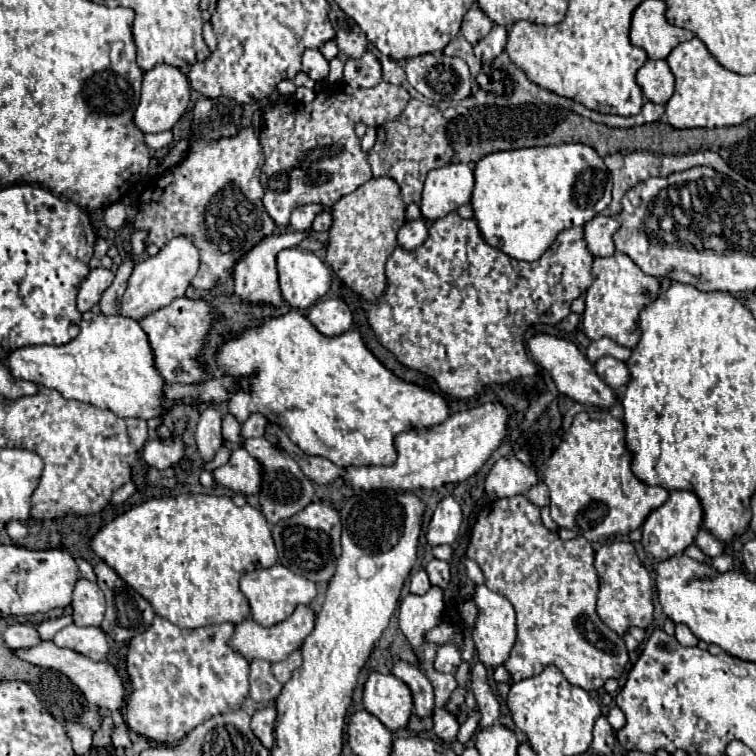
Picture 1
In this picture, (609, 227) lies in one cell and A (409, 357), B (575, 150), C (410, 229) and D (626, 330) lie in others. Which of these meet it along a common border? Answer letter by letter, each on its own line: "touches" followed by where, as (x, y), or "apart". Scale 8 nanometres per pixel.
A: touches (587, 244)
B: touches (591, 219)
C: apart
D: touches (605, 256)

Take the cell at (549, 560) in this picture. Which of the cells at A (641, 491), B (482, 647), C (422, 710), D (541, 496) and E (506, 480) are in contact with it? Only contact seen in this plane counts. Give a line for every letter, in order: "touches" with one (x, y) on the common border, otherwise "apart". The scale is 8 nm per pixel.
A: touches (585, 538)
B: touches (515, 617)
C: apart
D: touches (531, 501)
E: touches (508, 496)

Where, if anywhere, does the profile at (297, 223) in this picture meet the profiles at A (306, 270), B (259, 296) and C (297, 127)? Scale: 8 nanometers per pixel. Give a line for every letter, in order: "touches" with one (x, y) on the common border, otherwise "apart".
A: apart
B: touches (298, 230)
C: touches (303, 205)

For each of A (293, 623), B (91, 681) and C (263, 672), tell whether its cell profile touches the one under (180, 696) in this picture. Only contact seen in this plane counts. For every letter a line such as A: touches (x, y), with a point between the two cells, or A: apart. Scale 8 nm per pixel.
A: touches (235, 649)
B: touches (125, 695)
C: touches (248, 681)

